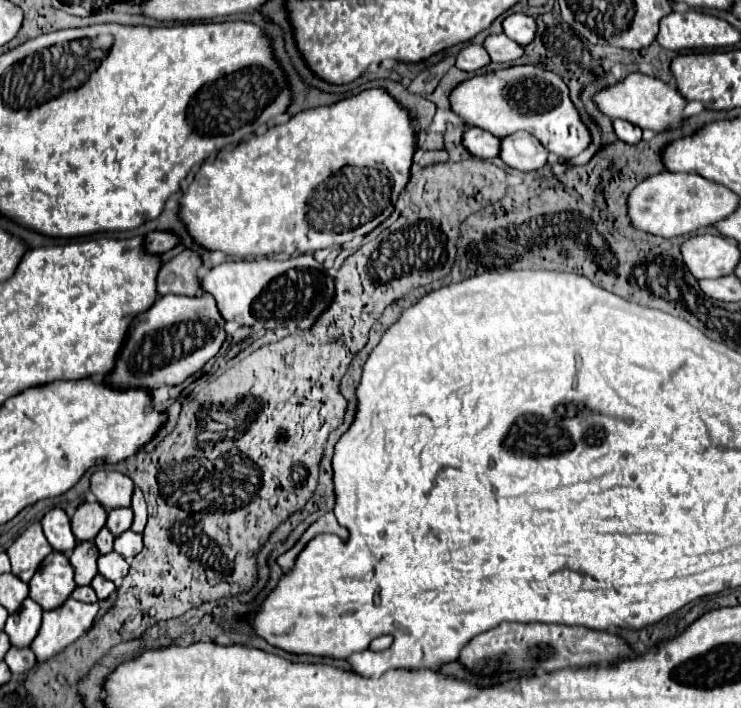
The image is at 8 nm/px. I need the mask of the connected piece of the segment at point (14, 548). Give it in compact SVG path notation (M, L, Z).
M41 523L29 525L7 549L13 575L17 575L25 583L29 583L29 579L37 571L41 559L45 559L51 551L53 551L53 547L49 547L49 541L45 539L45 535L41 531Z

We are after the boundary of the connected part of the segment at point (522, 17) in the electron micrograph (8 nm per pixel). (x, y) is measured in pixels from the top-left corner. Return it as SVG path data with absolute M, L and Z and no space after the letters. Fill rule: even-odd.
M513 13L503 19L503 33L515 43L527 45L535 37L535 19L525 13Z

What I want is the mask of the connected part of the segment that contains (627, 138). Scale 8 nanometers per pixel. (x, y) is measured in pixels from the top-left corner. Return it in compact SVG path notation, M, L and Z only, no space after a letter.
M613 119L613 131L625 143L639 143L641 141L641 129L629 121Z

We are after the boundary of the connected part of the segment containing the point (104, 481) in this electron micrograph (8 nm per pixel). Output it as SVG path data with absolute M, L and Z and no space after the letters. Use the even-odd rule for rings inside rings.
M99 469L91 475L89 489L105 509L129 507L133 495L133 481L119 471Z

